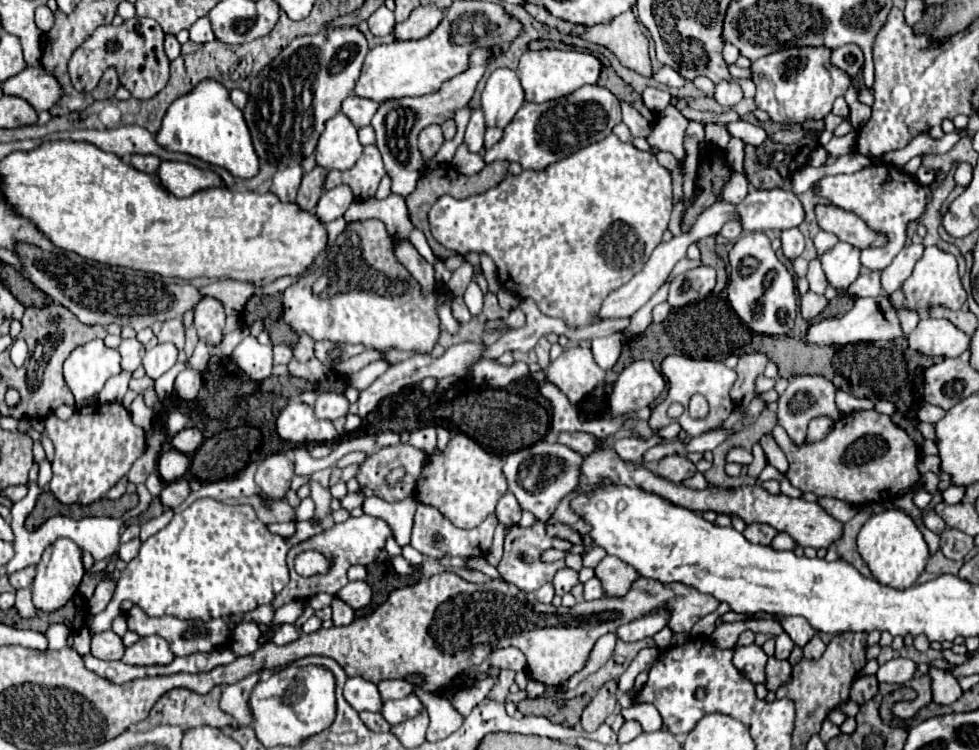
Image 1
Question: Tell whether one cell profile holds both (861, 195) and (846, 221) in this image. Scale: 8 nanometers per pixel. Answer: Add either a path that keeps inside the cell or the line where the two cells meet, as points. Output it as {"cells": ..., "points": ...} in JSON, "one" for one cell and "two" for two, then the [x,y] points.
{"cells":"two","points":[[830,204],[853,212],[856,216],[862,218],[872,230],[888,235],[889,242],[886,246],[861,249]]}

